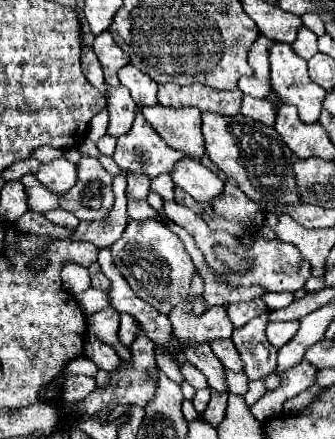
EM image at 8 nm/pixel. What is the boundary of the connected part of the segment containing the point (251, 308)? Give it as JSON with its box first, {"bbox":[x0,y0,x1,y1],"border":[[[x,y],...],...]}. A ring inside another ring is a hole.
{"bbox":[228,299,270,327],"border":[[[258,299],[256,301],[248,301],[248,303],[242,301],[242,303],[230,303],[228,305],[228,317],[234,323],[234,327],[242,327],[250,319],[254,319],[256,315],[262,315],[266,311],[270,311],[270,309],[266,307],[264,301],[258,301]]]}

